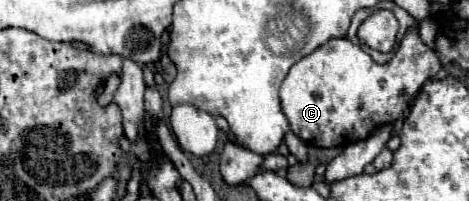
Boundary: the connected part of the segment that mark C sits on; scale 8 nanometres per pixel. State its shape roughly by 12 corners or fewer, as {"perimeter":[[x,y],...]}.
{"perimeter":[[409,27],[389,63],[349,39],[279,89],[291,131],[339,147],[395,123],[441,61]]}

